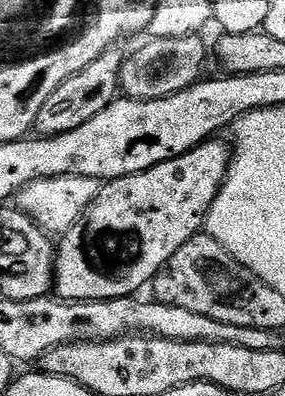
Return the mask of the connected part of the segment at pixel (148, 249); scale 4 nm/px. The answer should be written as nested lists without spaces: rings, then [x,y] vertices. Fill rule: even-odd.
[[[209,139],[189,153],[157,160],[141,173],[113,176],[116,178],[93,196],[76,224],[59,238],[60,245],[58,241],[55,250],[55,296],[61,301],[109,301],[139,294],[139,289],[151,283],[164,264],[205,228],[208,212],[228,177],[232,155],[233,150],[229,146],[227,149],[220,139]]]

